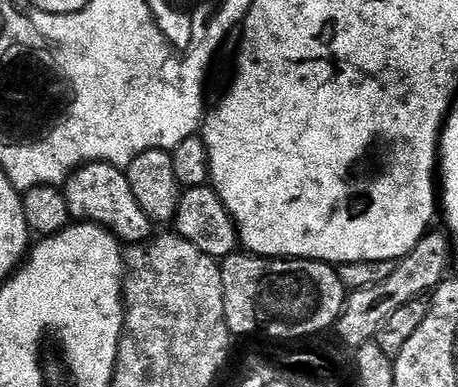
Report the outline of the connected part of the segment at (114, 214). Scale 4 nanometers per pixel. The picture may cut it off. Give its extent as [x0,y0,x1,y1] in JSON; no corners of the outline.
[64,164,155,245]

